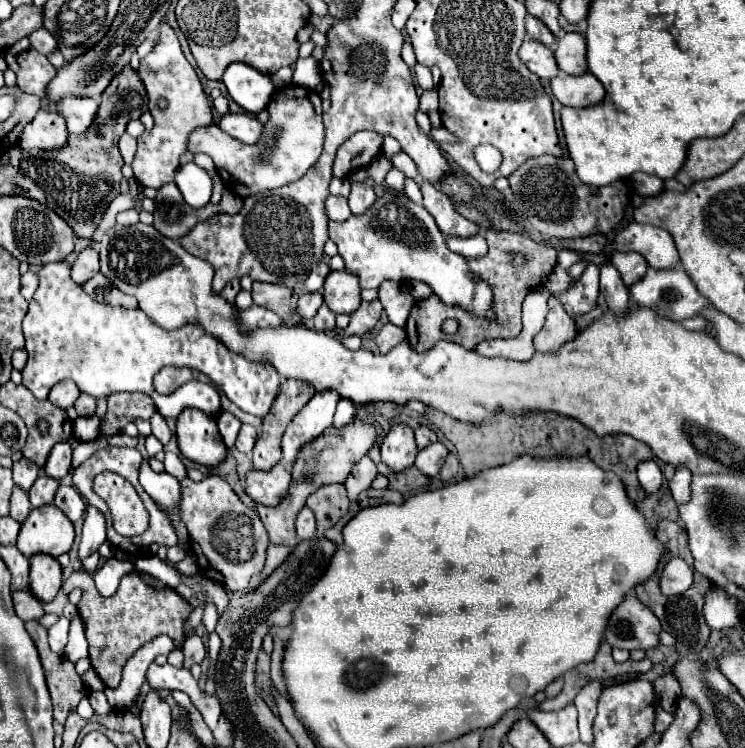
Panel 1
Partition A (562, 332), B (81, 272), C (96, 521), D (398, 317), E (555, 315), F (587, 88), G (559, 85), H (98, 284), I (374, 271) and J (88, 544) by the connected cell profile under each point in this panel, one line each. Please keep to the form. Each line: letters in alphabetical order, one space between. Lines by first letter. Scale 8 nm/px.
A E
B
C J
D
F G
H
I

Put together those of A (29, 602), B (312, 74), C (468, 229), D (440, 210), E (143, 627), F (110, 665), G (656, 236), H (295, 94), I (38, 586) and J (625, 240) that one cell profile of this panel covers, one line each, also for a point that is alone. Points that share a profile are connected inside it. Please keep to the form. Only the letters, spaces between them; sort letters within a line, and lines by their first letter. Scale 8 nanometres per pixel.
A
B
C D
E F
G J
H
I

